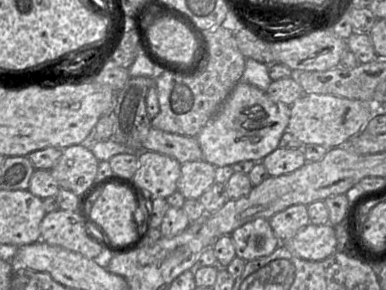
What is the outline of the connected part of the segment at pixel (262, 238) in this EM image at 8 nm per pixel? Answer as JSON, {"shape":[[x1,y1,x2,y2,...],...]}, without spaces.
{"shape":[[256,219,237,228,231,238,236,256,246,262,271,255,282,243,267,219]]}

